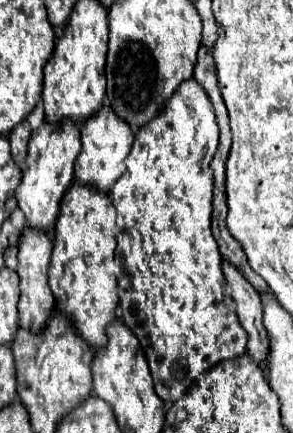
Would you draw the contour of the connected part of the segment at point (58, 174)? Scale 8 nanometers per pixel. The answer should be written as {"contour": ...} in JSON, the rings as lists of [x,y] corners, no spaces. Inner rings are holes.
{"contour":[[[44,122],[40,132],[32,132],[28,142],[28,158],[26,170],[22,172],[22,184],[16,190],[16,200],[20,210],[26,216],[26,226],[34,230],[42,230],[52,236],[60,202],[72,184],[74,178],[74,162],[80,154],[80,132],[78,128],[62,128],[62,132],[50,132],[50,124]]]}

